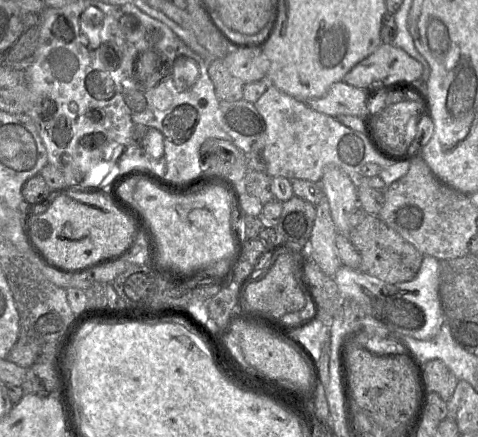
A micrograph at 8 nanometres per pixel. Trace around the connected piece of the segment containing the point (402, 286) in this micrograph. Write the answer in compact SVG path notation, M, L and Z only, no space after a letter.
M425 255L415 278L401 283L386 283L370 277L360 270L342 265L333 277L342 298L358 302L370 315L383 323L391 333L410 336L418 340L434 338L445 319L439 294L440 261Z

